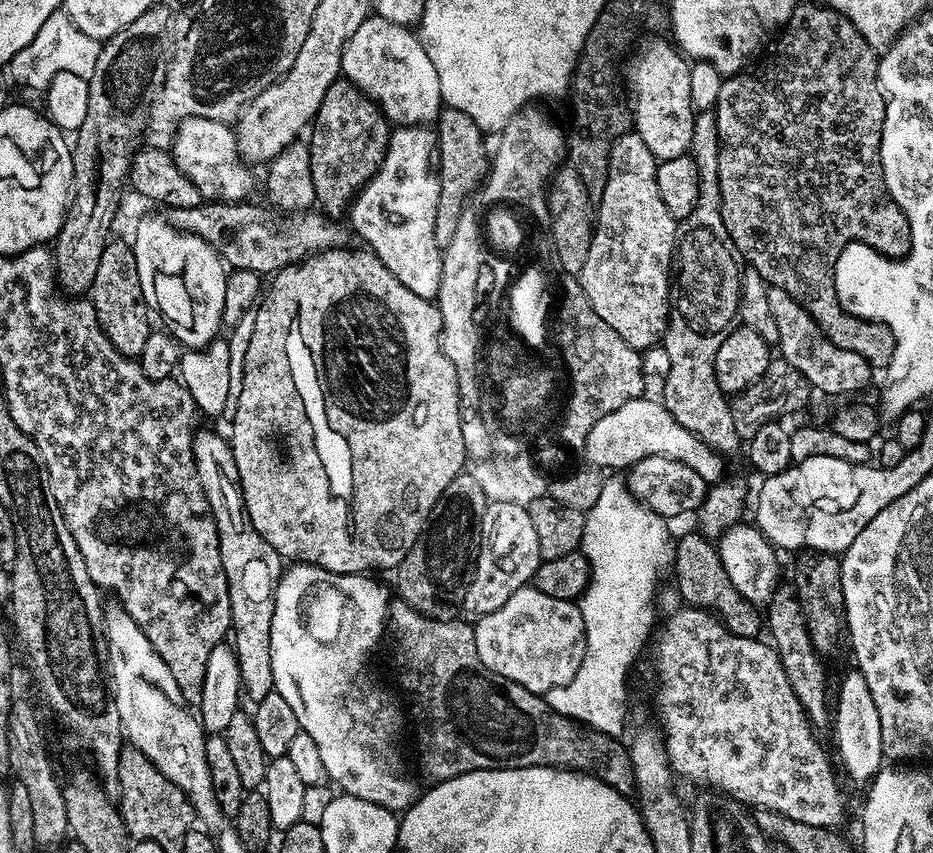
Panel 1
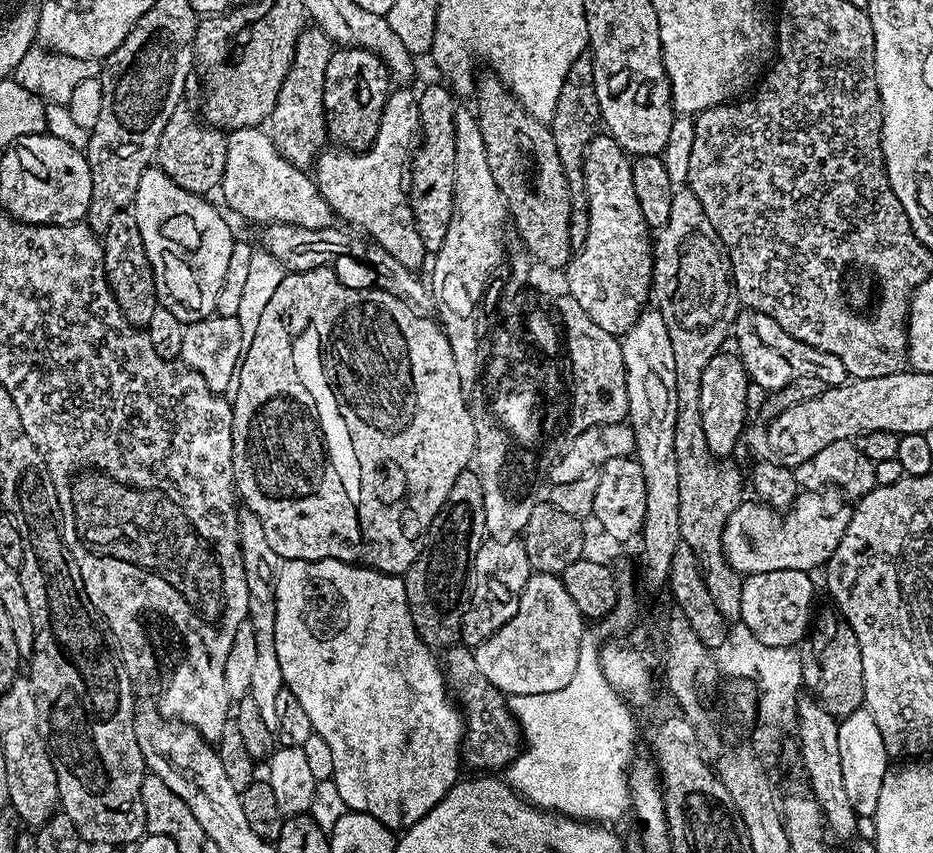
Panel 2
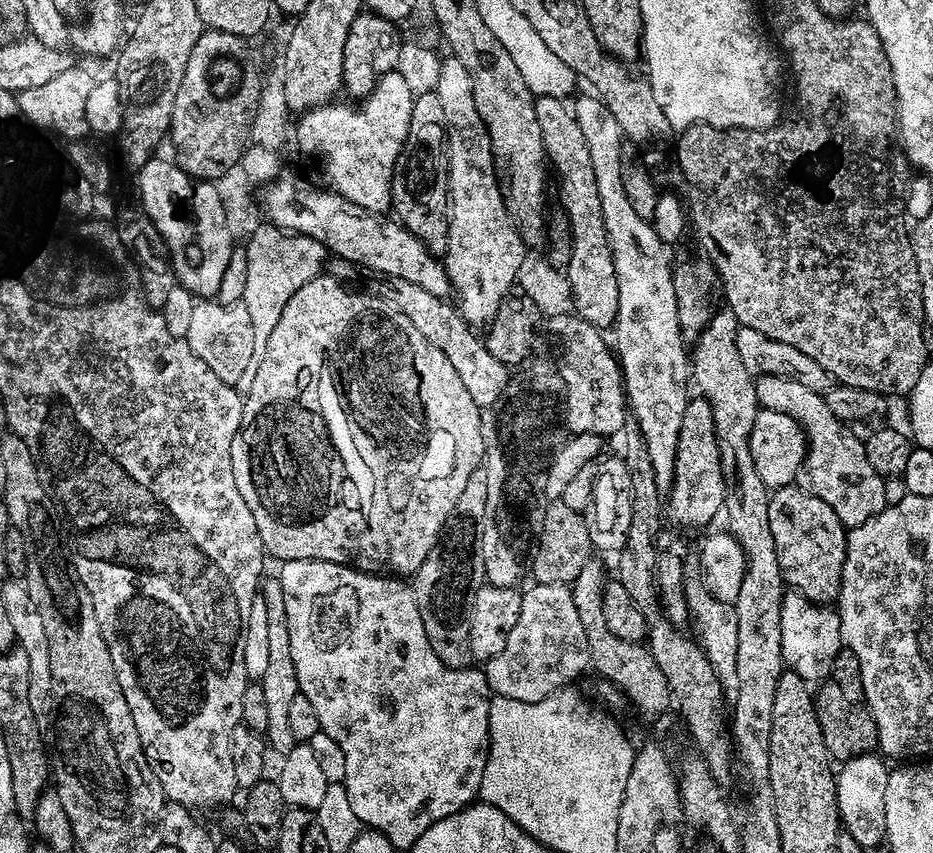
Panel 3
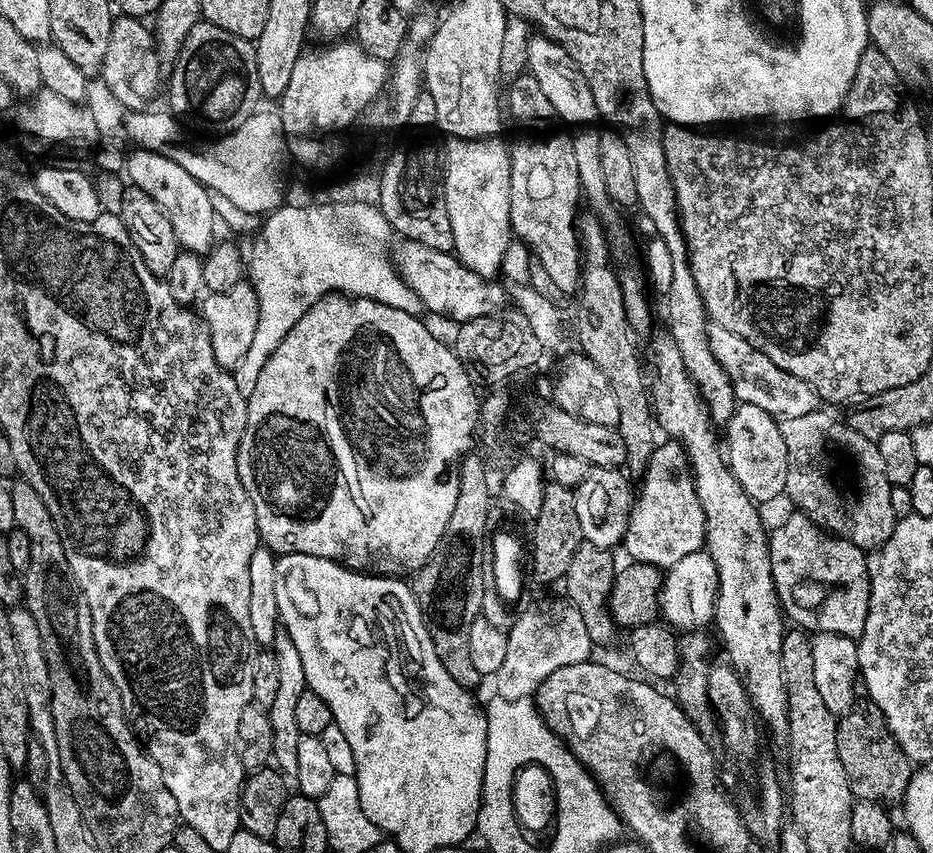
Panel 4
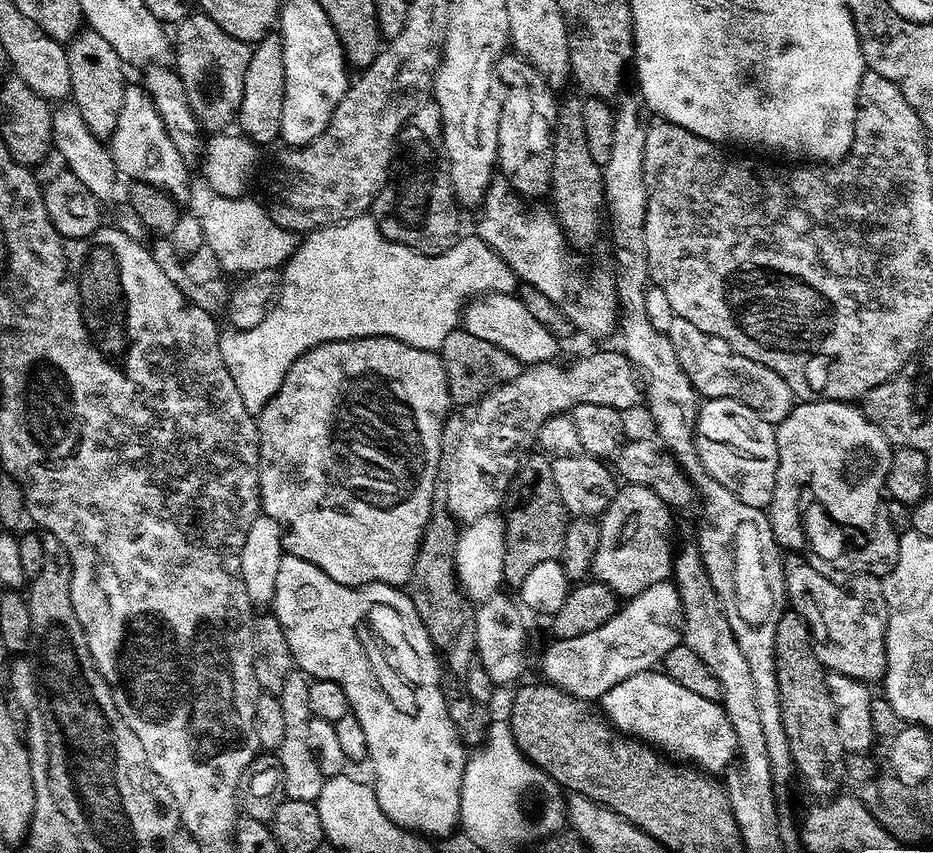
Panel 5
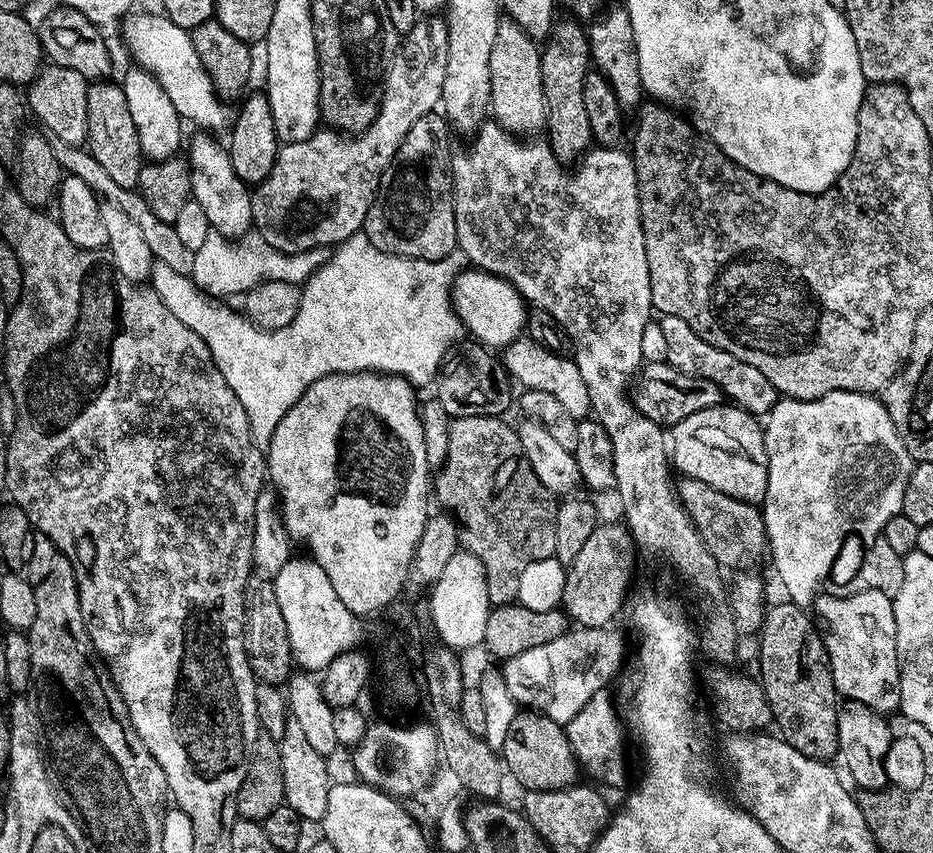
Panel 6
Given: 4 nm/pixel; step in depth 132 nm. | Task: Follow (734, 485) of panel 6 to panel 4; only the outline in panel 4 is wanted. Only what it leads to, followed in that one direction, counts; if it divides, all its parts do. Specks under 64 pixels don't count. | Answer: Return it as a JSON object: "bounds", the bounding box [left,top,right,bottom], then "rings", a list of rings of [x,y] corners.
{"bounds":[726,403,790,502],"rings":[[[737,403],[736,411],[732,414],[732,419],[727,421],[728,428],[728,450],[726,446],[726,456],[730,461],[730,467],[734,478],[741,484],[745,494],[755,502],[761,500],[772,500],[775,496],[780,496],[784,492],[784,487],[788,484],[788,467],[790,461],[787,458],[786,445],[779,433],[777,417],[770,415],[766,410],[758,406]]]}

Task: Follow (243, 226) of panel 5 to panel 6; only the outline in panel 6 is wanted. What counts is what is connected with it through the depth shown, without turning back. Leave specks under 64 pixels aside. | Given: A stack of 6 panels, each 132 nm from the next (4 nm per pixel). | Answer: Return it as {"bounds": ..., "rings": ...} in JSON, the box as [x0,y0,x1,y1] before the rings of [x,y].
{"bounds":[192,229,322,298],"rings":[[[209,229],[206,241],[196,252],[192,278],[204,292],[213,298],[243,295],[264,280],[291,282],[301,285],[308,280],[322,262],[317,249],[300,252],[282,252],[270,246],[256,230],[250,230],[233,240],[216,229]]]}

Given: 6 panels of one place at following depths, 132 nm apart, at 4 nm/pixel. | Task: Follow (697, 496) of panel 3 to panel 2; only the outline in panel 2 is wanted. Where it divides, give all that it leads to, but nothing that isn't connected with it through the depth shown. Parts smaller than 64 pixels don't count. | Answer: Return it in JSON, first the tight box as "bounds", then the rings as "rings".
{"bounds":[698,350,750,458],"rings":[[[728,350],[717,351],[714,358],[702,370],[702,395],[698,397],[702,410],[702,428],[706,430],[706,442],[713,455],[728,458],[735,450],[744,432],[744,419],[748,416],[748,388],[750,381],[740,357]]]}

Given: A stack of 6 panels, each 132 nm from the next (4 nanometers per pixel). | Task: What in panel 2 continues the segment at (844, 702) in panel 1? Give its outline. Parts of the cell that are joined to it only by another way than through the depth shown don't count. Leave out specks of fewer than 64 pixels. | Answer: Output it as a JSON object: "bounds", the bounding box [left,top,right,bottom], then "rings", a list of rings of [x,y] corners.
{"bounds":[838,706,890,817],"rings":[[[861,706],[840,720],[838,755],[842,757],[842,782],[846,786],[846,795],[850,798],[850,806],[854,806],[857,817],[875,817],[878,794],[882,794],[882,782],[890,767],[890,757],[882,742],[882,733],[878,730],[878,722],[874,722],[867,707]]]}

